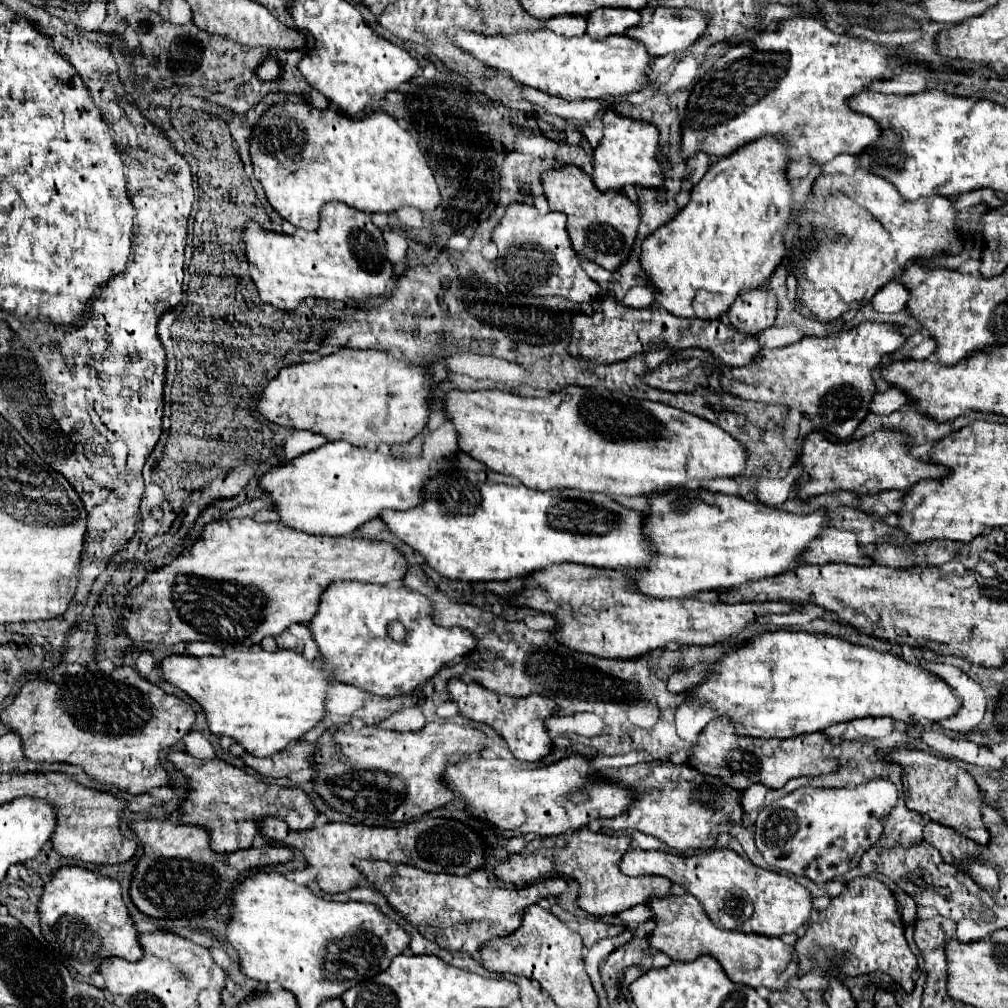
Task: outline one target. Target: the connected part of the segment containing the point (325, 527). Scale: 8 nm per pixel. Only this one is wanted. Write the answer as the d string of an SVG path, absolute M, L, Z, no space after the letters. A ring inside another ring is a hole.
M337 440L327 442L325 446L301 454L299 458L285 462L261 478L261 486L271 494L275 508L281 516L281 522L303 530L307 534L327 534L327 536L347 536L361 528L363 524L379 518L379 514L387 508L391 510L409 510L425 502L425 486L431 478L441 476L451 466L455 466L457 458L451 462L425 462L425 458L401 458L395 454L381 454L377 448L361 448L351 446L349 442Z

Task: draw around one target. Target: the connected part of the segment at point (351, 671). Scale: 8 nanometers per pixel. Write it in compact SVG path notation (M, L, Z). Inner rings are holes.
M335 582L331 584L325 594L321 596L321 604L317 616L309 624L313 638L319 646L319 652L325 660L325 666L335 674L339 682L347 682L359 686L371 694L379 696L397 696L397 694L411 694L417 686L431 680L447 662L461 662L467 654L471 654L477 646L477 638L465 628L451 628L445 630L433 622L433 604L423 594L403 586L403 584L389 584L389 586L375 586L365 582ZM399 620L407 628L407 638L403 642L393 642L387 634L387 624Z

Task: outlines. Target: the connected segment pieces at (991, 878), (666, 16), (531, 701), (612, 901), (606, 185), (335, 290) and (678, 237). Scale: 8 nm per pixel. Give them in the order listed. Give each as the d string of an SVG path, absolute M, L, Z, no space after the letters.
M973 862L967 866L967 874L977 884L977 888L981 892L997 892L999 890L999 876L997 876L993 866Z
M649 4L641 8L641 22L639 26L629 28L625 34L629 38L635 38L643 42L653 56L663 56L663 54L675 54L691 46L707 28L707 16L701 12L695 12L693 8L665 8L657 4Z
M451 678L447 690L451 694L451 700L459 704L461 714L471 720L491 724L507 740L509 750L513 752L515 758L527 760L527 762L539 762L555 750L555 744L545 726L545 720L549 720L551 716L555 716L559 712L557 704L551 698L545 698L539 694L531 694L525 698L501 696L493 690L479 686L477 682L463 682L459 678Z
M583 828L573 834L559 834L559 838L535 838L525 846L523 852L513 854L507 862L499 864L495 874L503 882L513 882L517 886L529 886L541 882L543 878L571 876L581 884L579 906L593 916L619 914L637 904L649 904L653 898L667 898L673 888L671 880L659 876L631 878L621 872L619 862L625 850L627 846L619 850L615 840L607 838L605 834L595 834L589 828Z
M611 110L603 116L603 138L593 154L593 182L601 192L623 190L629 184L643 188L661 188L663 170L659 164L659 130L649 122L637 122Z
M331 202L331 204L327 204L321 210L321 222L319 222L319 228L315 232L297 230L295 234L281 234L281 232L265 230L265 228L261 228L255 222L249 222L247 228L245 228L245 232L243 232L243 242L245 242L245 248L247 248L245 250L247 260L249 260L249 266L251 266L249 272L251 272L251 278L253 278L255 286L257 286L257 290L259 290L261 300L273 304L279 310L287 310L287 312L293 312L295 308L299 308L299 304L305 298L325 298L325 300L369 300L369 298L379 298L379 296L385 296L387 284L393 278L393 266L391 266L391 262L387 260L387 264L385 264L385 240L383 240L383 232L371 222L371 218L367 214L359 214L359 210L351 210L349 206L343 206L341 202Z
M775 138L749 142L711 164L695 184L689 204L665 226L643 240L641 266L657 286L659 296L653 306L661 306L683 318L721 318L743 290L763 286L785 256L785 232L793 208L793 188L787 178L787 148Z

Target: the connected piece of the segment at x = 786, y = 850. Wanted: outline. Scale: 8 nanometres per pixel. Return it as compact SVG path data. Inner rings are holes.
M885 778L853 788L799 788L759 812L755 844L769 866L823 884L853 870L865 850L877 844L883 832L881 818L895 808L895 802L897 786Z

